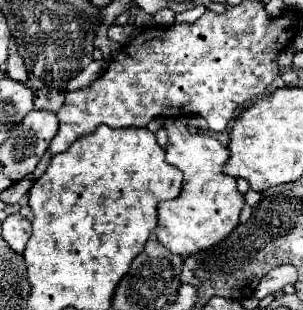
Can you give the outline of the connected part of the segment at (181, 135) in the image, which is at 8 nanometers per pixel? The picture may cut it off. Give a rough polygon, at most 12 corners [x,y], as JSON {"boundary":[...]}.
{"boundary":[[168,118],[166,160],[182,192],[158,204],[154,236],[176,256],[220,244],[244,196],[230,152]]}

